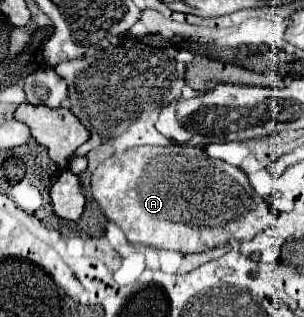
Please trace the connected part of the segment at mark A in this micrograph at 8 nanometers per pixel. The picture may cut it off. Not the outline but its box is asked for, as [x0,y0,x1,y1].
[92,147,276,253]

